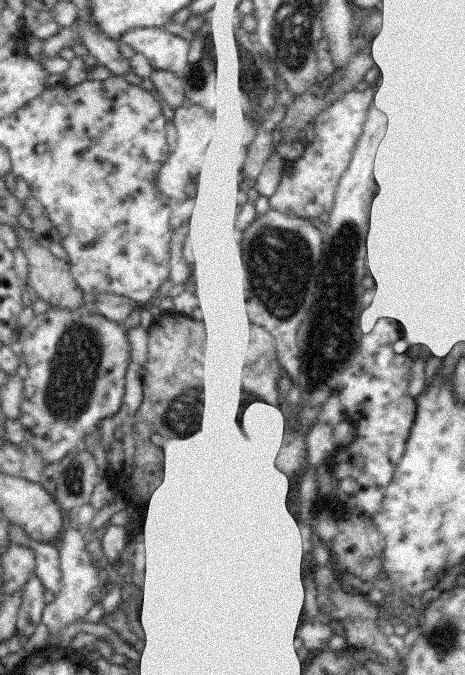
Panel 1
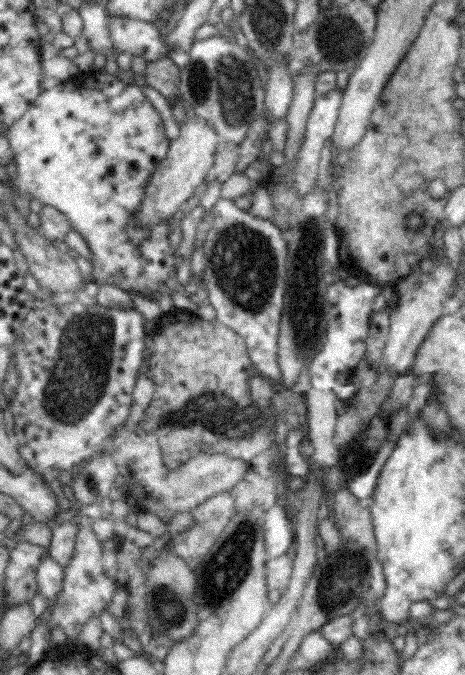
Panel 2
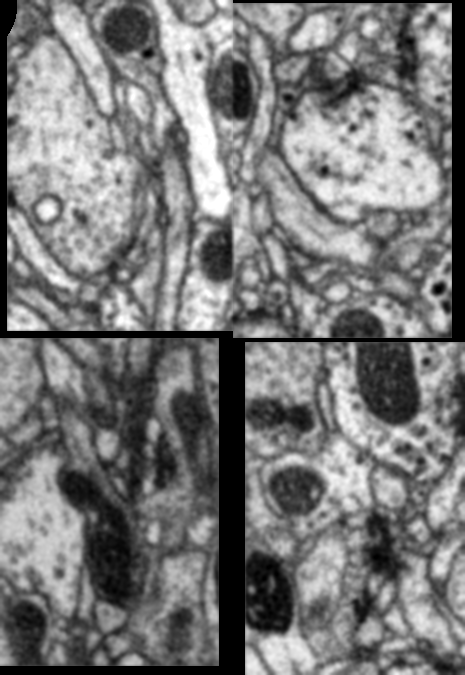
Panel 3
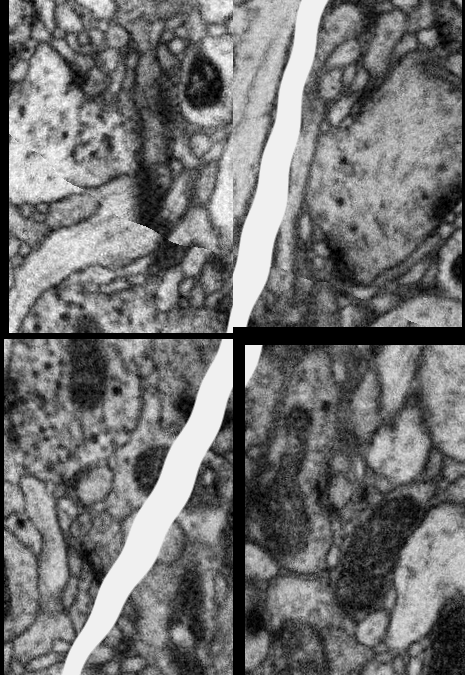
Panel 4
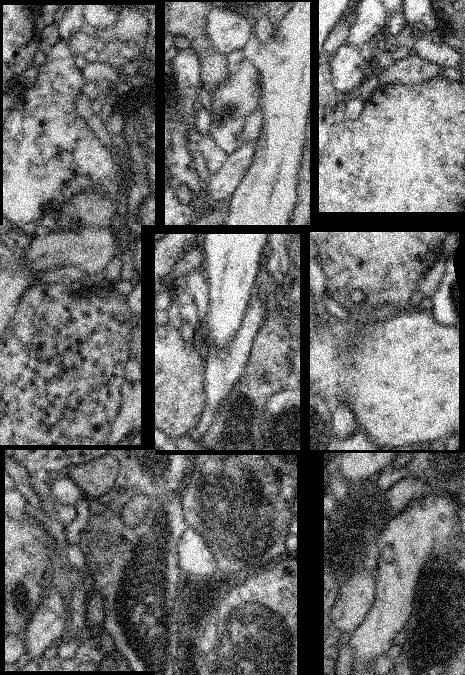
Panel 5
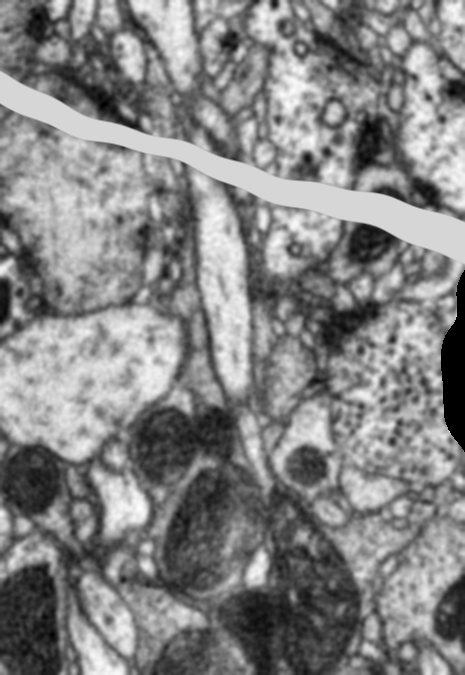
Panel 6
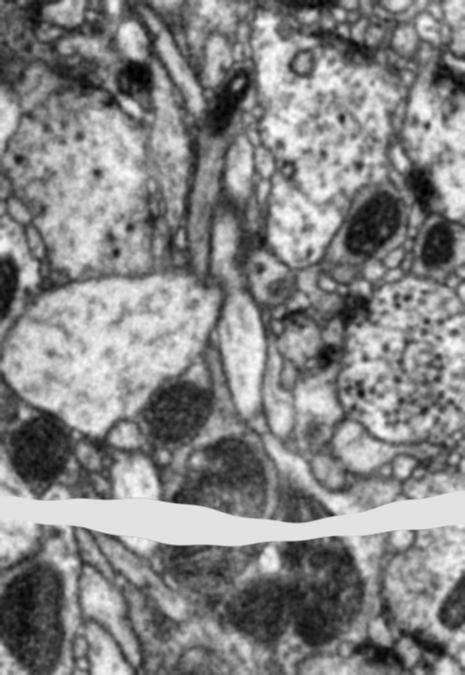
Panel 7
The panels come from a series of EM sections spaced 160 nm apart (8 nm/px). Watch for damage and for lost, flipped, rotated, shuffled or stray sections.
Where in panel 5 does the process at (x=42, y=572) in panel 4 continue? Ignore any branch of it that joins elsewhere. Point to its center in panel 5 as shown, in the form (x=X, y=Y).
(x=49, y=626)

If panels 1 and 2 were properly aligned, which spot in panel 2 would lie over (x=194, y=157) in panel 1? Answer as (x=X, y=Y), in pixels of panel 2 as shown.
(x=200, y=160)

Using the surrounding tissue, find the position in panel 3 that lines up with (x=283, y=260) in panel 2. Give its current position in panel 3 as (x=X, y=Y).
(x=178, y=251)

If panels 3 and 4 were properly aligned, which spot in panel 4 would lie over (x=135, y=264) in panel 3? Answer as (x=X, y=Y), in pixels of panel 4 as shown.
(x=333, y=259)

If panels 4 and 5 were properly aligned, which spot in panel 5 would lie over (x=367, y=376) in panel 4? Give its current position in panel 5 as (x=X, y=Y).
(x=325, y=365)

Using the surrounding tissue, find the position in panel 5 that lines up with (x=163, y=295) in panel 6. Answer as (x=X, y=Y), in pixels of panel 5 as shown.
(x=288, y=298)

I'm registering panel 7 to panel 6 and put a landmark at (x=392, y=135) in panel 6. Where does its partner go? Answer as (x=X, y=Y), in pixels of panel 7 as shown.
(x=389, y=133)

